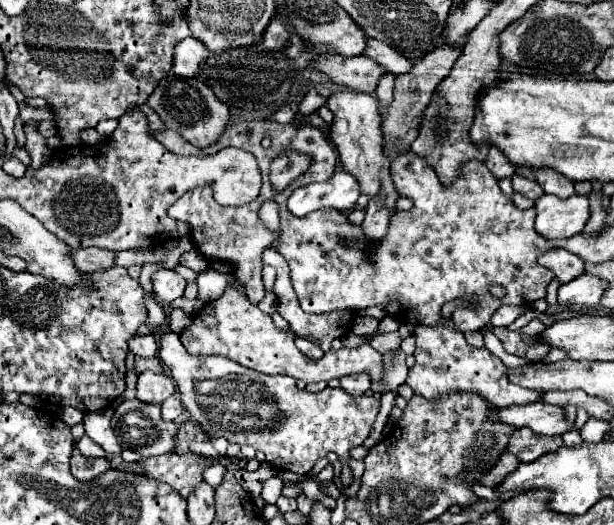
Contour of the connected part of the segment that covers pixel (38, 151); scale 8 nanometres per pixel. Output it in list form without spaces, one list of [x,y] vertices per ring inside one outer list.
[[[30,121],[24,127],[24,133],[26,133],[26,151],[30,153],[30,159],[32,159],[30,167],[40,169],[42,165],[46,165],[46,161],[50,161],[52,151],[46,147],[46,139],[42,135],[38,135],[34,121]]]

